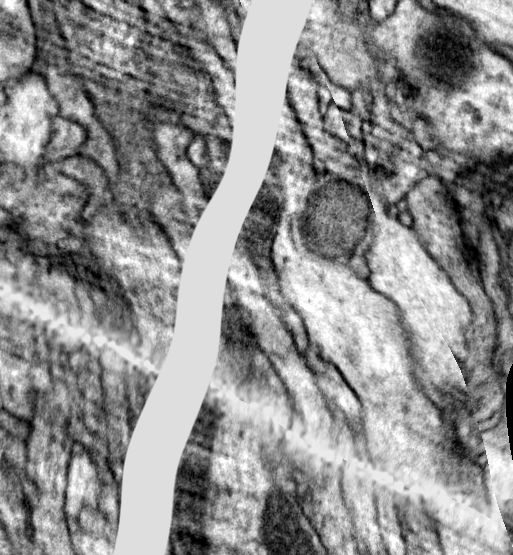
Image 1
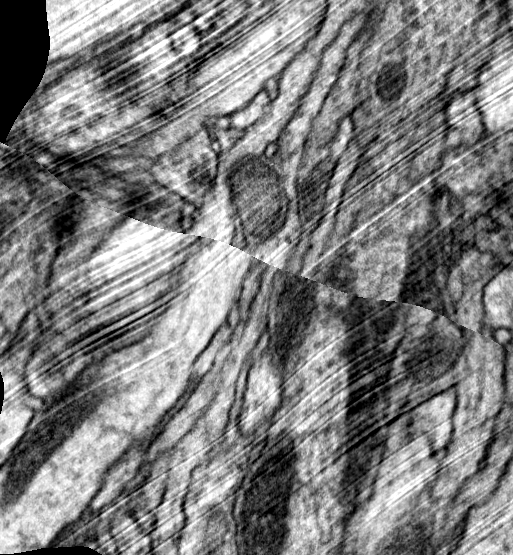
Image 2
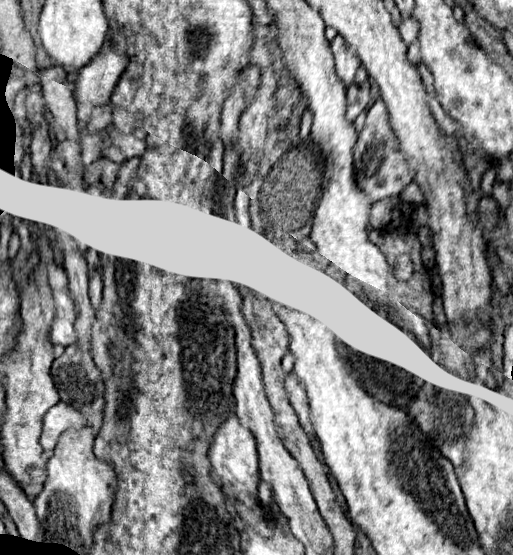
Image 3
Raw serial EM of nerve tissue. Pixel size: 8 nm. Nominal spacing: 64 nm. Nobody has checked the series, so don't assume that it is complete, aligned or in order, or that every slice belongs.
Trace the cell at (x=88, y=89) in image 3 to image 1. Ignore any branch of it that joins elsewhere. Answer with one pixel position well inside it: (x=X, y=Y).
(x=69, y=137)

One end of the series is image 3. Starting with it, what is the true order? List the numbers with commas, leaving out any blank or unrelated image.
3, 2, 1

